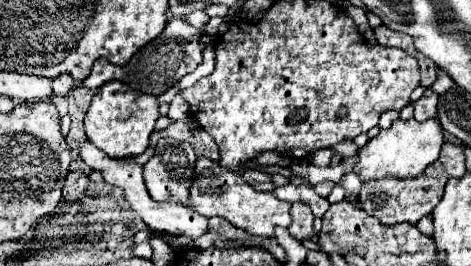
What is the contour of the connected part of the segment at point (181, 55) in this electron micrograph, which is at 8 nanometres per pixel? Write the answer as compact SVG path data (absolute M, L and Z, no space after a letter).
M173 17L173 19L169 19L169 23L163 29L163 33L159 37L155 37L151 43L147 43L141 51L137 51L129 59L127 65L123 65L123 67L111 65L103 57L99 61L95 61L95 65L91 69L91 75L83 81L83 87L87 87L87 89L99 89L103 83L117 79L117 81L127 83L135 91L149 93L149 95L161 95L169 87L173 87L183 75L191 73L201 63L199 35L201 35L199 29L191 27L187 21L183 21L179 17Z

